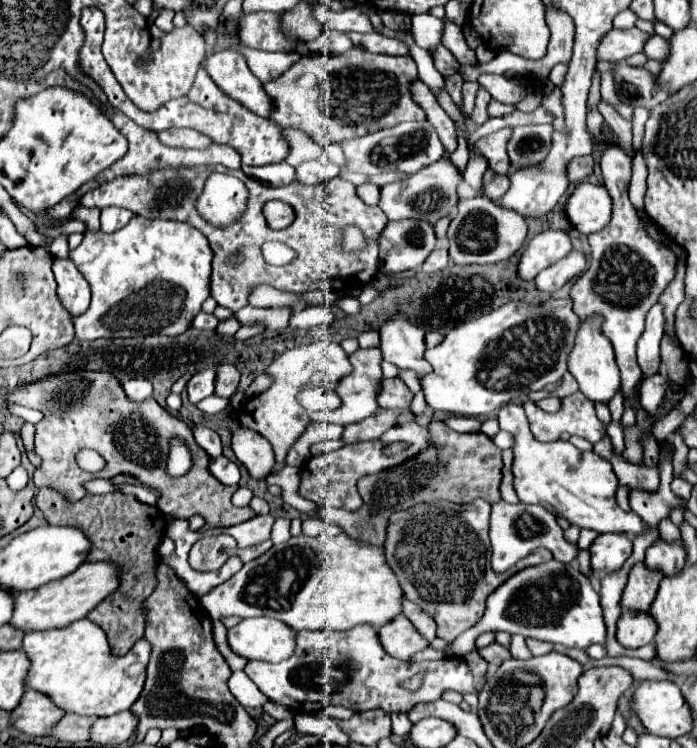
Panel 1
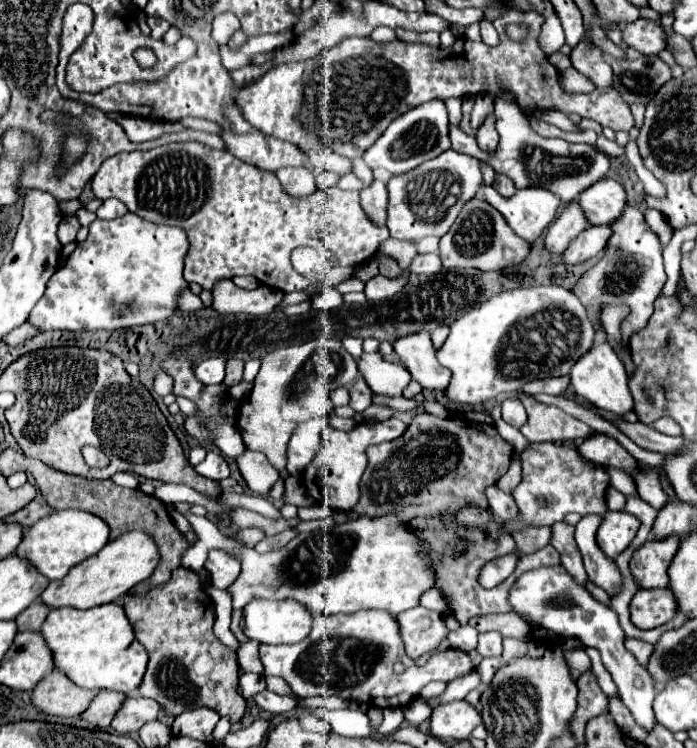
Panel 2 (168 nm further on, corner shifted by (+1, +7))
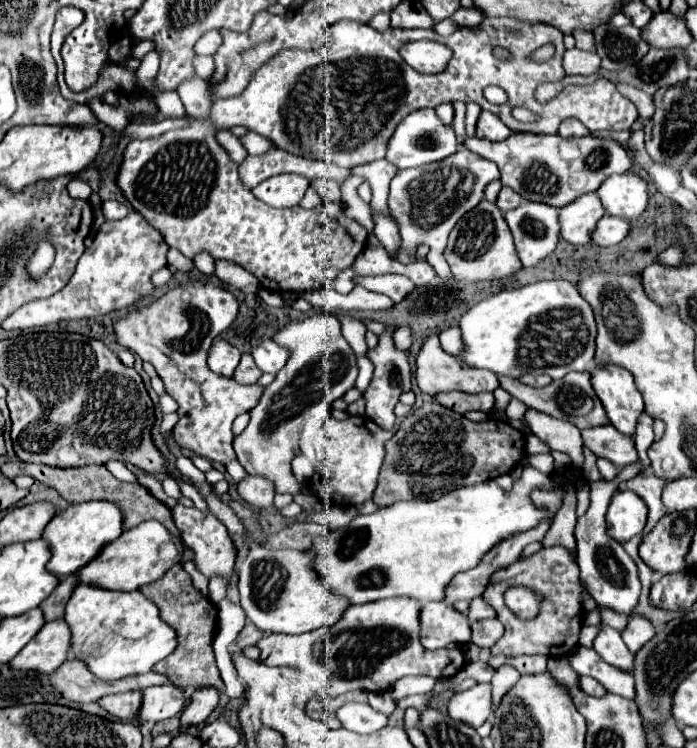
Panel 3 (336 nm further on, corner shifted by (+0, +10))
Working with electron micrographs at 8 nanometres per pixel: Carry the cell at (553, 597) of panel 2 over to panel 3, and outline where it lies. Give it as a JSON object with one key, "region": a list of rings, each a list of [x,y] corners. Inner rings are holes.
{"region":[[[599,624],[599,634],[593,642],[593,650],[611,666],[633,674],[633,660],[635,654],[629,652],[629,648],[625,646],[625,642],[621,640],[621,632],[613,630],[611,626]]]}

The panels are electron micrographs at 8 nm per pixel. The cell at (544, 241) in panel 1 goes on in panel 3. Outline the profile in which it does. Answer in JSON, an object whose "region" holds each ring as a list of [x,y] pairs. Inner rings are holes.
{"region":[[[595,192],[589,196],[579,196],[577,200],[573,200],[573,204],[567,204],[559,210],[561,238],[571,244],[587,244],[597,220],[603,214],[605,210]]]}

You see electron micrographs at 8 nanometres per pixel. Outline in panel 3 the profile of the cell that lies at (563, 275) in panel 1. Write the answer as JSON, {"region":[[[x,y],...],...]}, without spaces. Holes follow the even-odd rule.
{"region":[[[603,216],[597,222],[597,228],[593,230],[591,240],[597,246],[613,246],[613,244],[619,244],[627,236],[629,228],[631,228],[629,220],[615,218],[615,216]]]}

